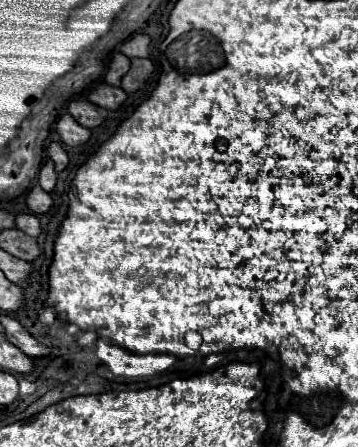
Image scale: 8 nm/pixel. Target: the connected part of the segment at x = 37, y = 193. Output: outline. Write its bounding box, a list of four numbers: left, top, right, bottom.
[28,186,54,214]

